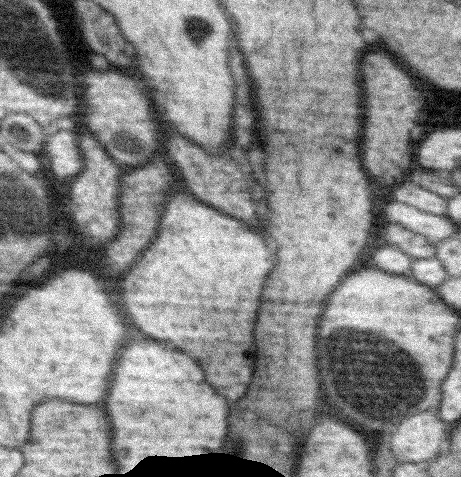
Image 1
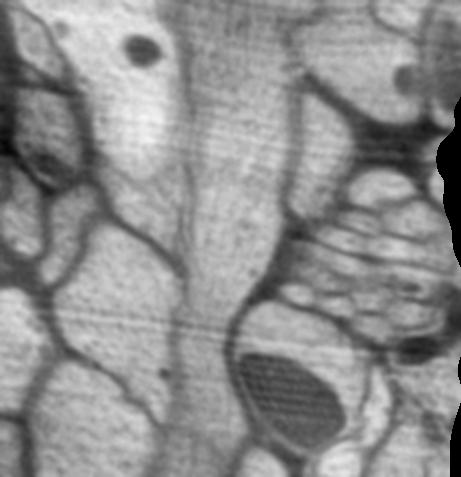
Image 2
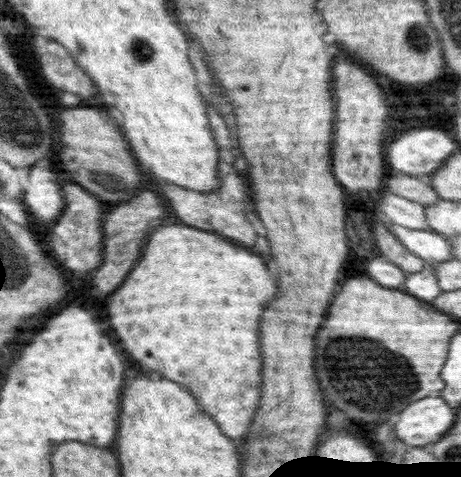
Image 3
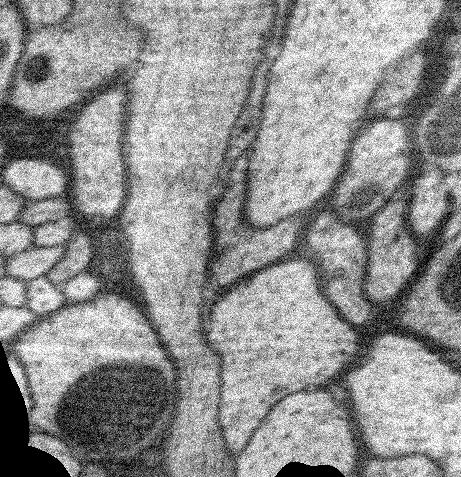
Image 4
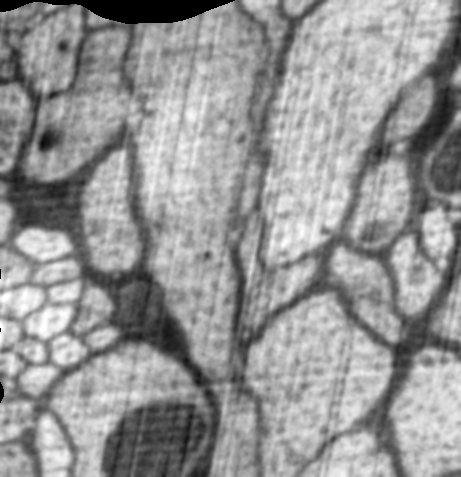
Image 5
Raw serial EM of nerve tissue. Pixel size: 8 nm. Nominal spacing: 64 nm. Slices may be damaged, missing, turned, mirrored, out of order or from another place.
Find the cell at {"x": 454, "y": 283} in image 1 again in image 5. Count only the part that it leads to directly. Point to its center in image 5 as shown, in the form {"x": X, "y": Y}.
{"x": 33, "y": 383}

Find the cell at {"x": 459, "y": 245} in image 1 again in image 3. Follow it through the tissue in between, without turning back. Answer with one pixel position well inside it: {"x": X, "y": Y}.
{"x": 452, "y": 276}

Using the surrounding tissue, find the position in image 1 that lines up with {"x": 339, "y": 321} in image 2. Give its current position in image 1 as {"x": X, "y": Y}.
{"x": 437, "y": 287}

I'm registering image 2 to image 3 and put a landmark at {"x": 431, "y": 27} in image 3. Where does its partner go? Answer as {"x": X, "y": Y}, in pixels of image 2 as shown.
{"x": 425, "y": 73}

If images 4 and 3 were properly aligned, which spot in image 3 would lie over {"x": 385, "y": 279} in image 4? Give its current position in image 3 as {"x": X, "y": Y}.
{"x": 85, "y": 253}

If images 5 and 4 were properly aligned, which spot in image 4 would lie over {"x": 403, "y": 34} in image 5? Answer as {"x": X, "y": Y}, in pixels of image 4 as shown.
{"x": 392, "y": 8}

